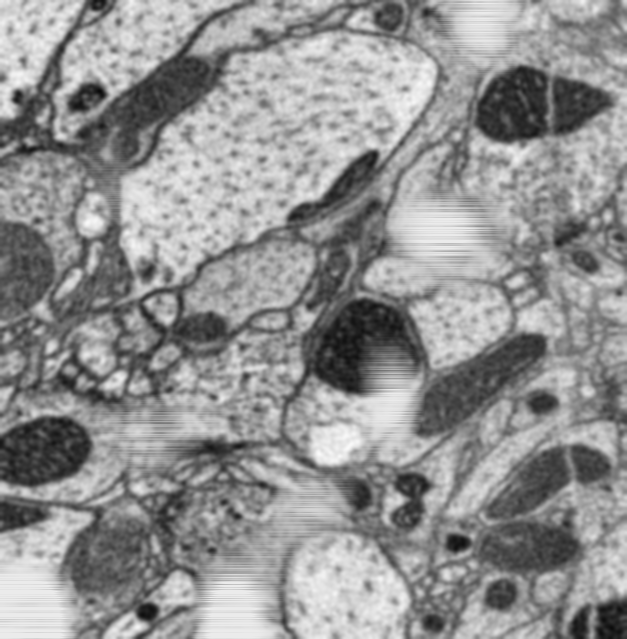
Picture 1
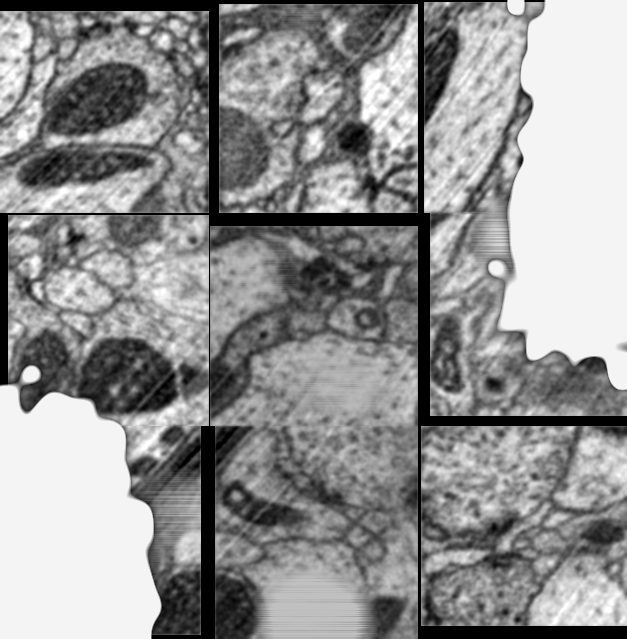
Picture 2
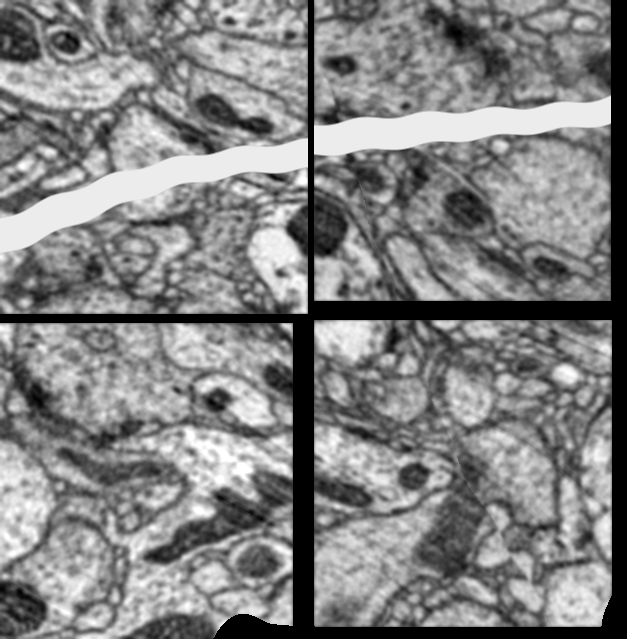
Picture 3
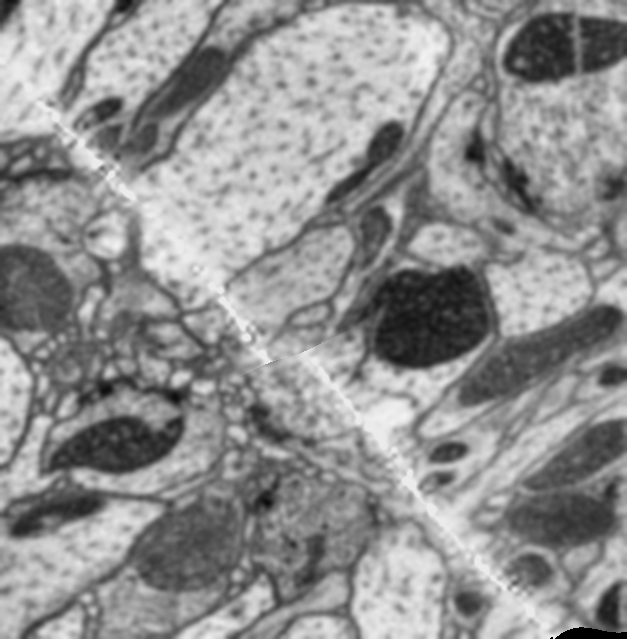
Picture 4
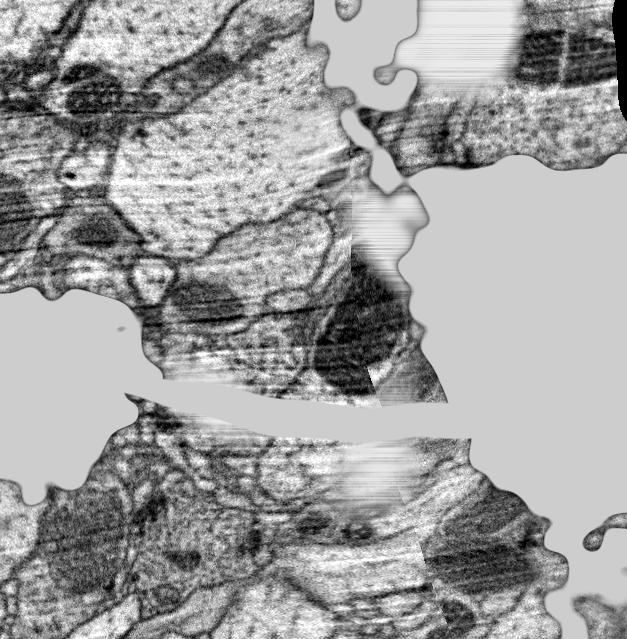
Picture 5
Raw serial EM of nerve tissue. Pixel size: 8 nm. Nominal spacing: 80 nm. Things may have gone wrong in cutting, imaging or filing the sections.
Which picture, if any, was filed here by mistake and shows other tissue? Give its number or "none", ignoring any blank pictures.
3

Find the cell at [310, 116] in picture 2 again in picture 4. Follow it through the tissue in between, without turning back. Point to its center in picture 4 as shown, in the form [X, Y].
[108, 235]

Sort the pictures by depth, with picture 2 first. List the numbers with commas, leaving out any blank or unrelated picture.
2, 1, 4, 5

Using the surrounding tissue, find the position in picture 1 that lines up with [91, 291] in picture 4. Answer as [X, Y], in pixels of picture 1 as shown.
[73, 274]

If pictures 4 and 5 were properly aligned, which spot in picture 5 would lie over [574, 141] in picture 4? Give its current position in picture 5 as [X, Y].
[533, 146]

